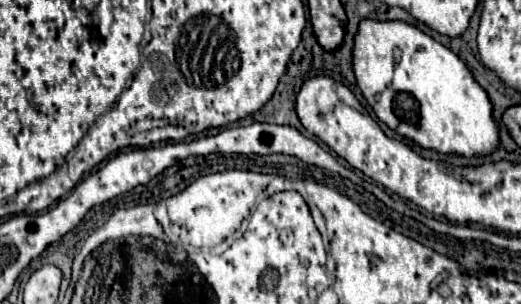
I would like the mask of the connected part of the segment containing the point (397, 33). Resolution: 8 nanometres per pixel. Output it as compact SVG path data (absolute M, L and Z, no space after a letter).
M360 20L358 32L354 36L352 66L358 88L366 102L372 106L376 116L392 130L396 128L400 136L414 140L422 148L430 148L442 154L478 156L496 148L498 128L492 120L492 104L488 94L480 88L466 64L450 48L436 42L416 26L410 26L402 20Z

